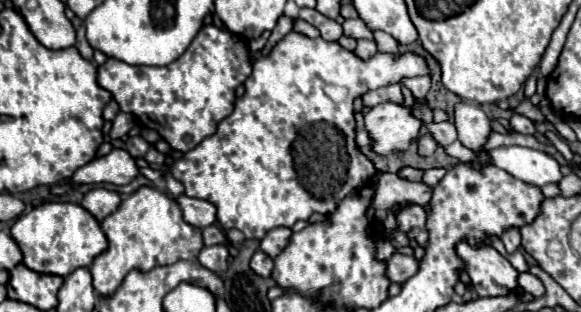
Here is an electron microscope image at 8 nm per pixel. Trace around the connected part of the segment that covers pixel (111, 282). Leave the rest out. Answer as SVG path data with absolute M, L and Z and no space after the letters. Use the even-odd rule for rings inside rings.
M140 186L128 196L114 214L102 220L102 230L108 238L108 248L90 266L94 290L102 296L110 296L134 268L146 272L176 260L196 260L204 248L202 230L186 224L176 200L152 186Z

